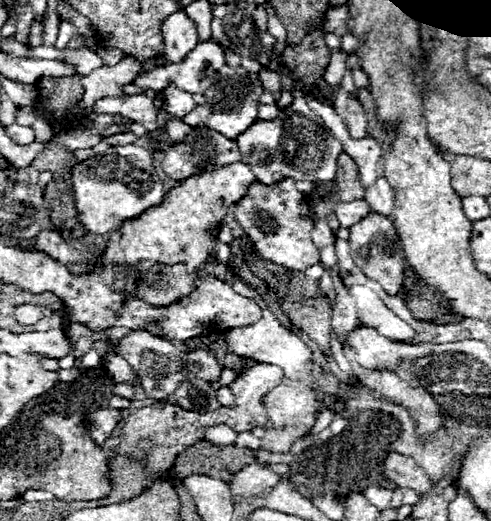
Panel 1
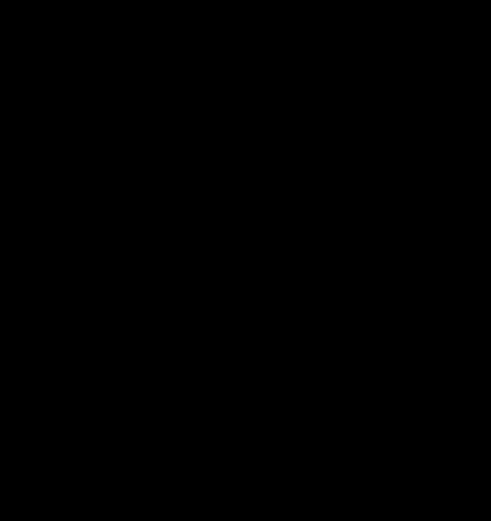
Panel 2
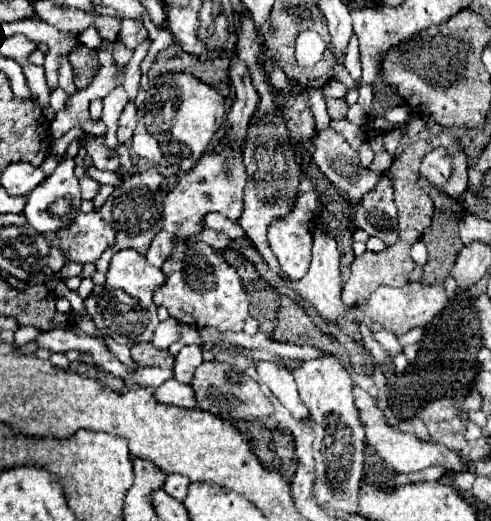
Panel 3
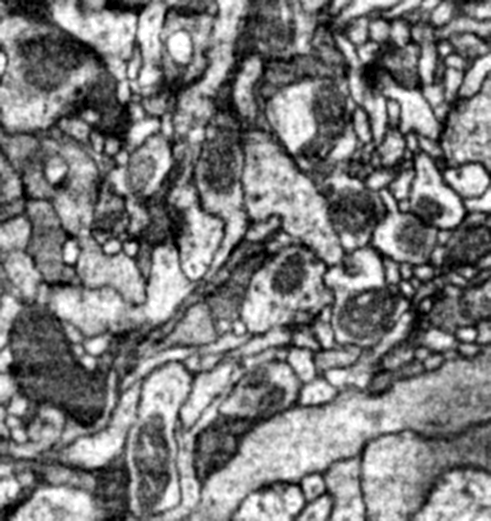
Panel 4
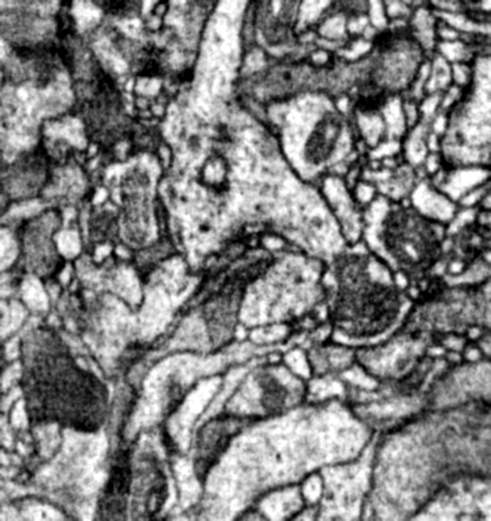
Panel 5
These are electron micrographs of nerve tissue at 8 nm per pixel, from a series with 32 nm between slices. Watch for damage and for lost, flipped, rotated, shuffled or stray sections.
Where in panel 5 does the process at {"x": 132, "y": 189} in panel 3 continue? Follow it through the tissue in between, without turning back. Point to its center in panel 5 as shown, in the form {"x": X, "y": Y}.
{"x": 351, "y": 215}

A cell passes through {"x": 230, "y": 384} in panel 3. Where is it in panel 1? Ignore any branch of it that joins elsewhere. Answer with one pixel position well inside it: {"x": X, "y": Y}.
{"x": 375, "y": 244}

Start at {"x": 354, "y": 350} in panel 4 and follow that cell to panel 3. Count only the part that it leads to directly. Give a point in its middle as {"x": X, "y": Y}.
{"x": 143, "y": 354}

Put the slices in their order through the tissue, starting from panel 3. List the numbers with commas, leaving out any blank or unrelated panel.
3, 4, 1, 5

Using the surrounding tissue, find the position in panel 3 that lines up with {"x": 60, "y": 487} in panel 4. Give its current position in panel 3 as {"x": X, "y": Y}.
{"x": 430, "y": 487}

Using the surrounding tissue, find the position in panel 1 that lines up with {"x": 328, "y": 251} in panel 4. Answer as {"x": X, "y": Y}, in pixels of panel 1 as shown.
{"x": 241, "y": 178}

